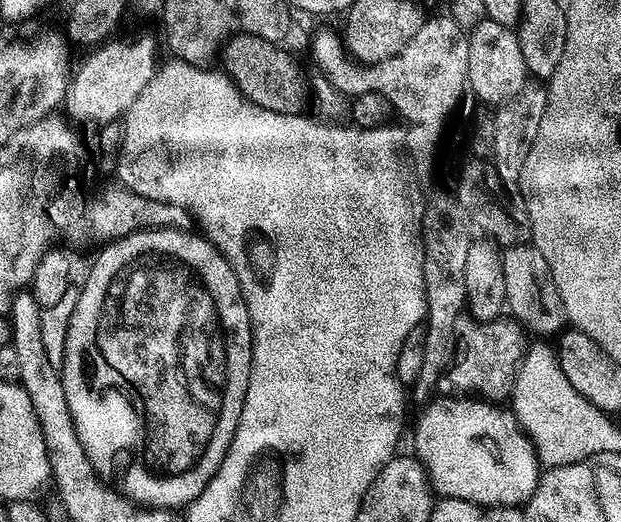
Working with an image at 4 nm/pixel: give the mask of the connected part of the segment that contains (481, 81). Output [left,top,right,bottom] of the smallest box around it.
[468,19,530,107]

